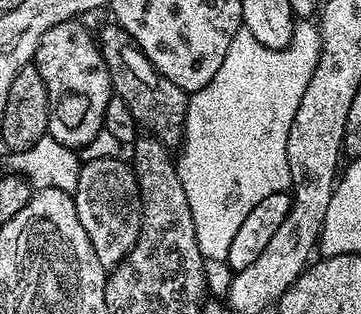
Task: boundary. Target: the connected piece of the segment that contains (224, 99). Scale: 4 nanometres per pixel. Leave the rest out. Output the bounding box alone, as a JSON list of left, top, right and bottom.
[176,23,321,262]

